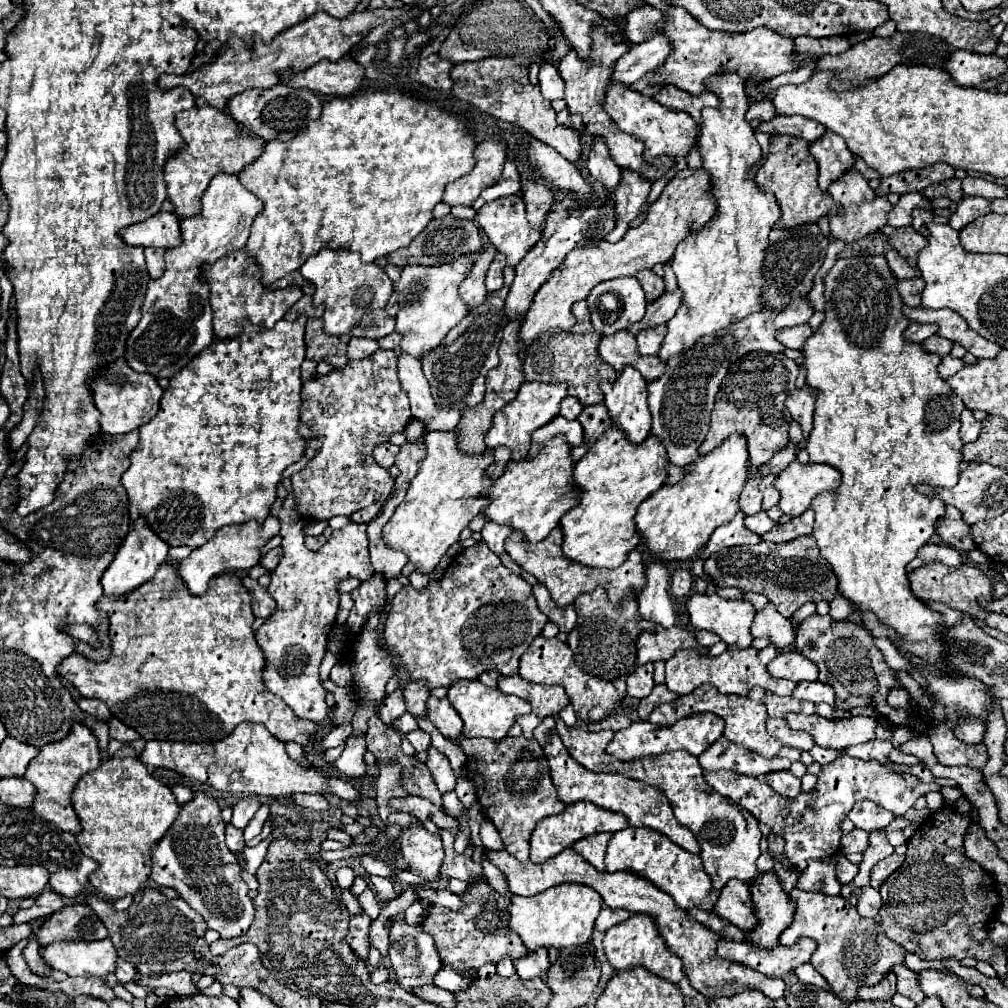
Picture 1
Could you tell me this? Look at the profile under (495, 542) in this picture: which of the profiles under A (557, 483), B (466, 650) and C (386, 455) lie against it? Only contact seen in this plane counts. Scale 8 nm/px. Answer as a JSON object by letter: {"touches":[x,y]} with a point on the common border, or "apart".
{"A":{"touches":[501,523]},"B":{"touches":[489,548]},"C":"apart"}

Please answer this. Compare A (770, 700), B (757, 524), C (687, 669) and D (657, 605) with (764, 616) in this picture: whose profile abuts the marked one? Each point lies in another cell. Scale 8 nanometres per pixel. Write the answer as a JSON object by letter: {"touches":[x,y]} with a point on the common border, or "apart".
{"A":"apart","B":"apart","C":{"touches":[775,646]},"D":"apart"}

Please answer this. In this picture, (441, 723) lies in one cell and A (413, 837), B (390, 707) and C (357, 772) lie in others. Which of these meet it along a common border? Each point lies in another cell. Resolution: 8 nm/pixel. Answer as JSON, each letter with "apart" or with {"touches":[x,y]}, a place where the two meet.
{"A":"apart","B":"apart","C":"apart"}

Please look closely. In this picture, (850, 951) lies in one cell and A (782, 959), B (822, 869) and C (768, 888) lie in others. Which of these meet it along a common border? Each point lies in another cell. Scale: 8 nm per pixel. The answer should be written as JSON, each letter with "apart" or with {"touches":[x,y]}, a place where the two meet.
{"A":{"touches":[798,940]},"B":{"touches":[816,891]},"C":{"touches":[792,916]}}

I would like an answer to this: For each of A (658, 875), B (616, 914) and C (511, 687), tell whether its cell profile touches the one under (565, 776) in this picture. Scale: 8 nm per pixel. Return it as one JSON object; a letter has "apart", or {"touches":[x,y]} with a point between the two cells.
{"A":{"touches":[667,837]},"B":"apart","C":{"touches":[541,722]}}

